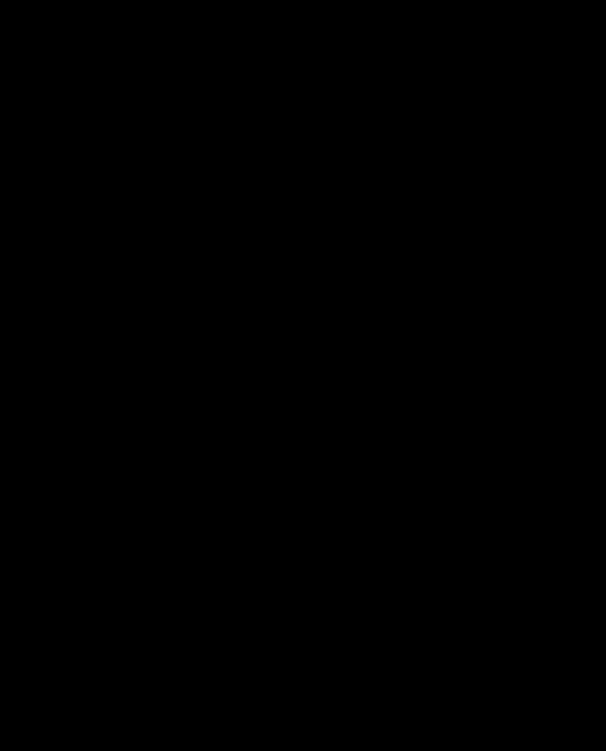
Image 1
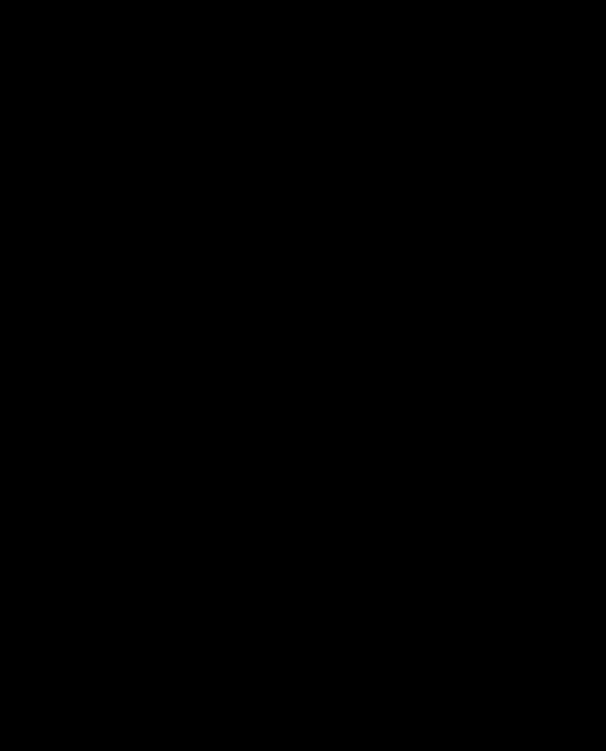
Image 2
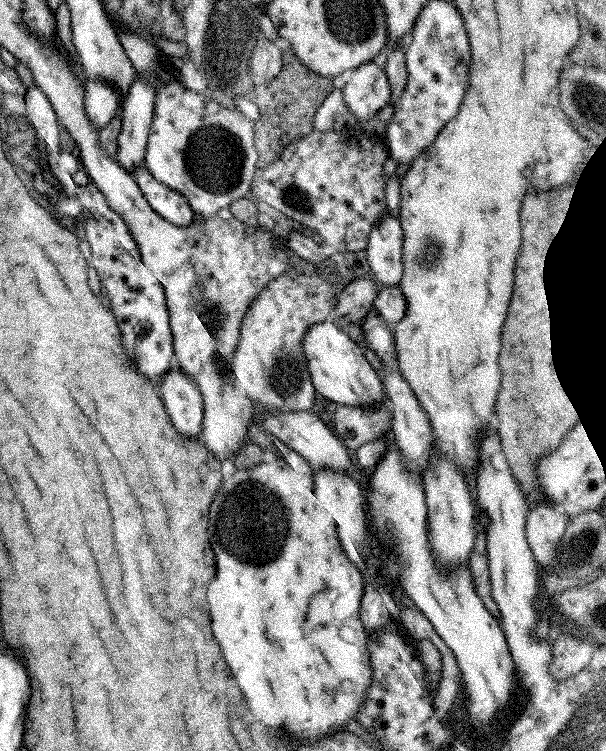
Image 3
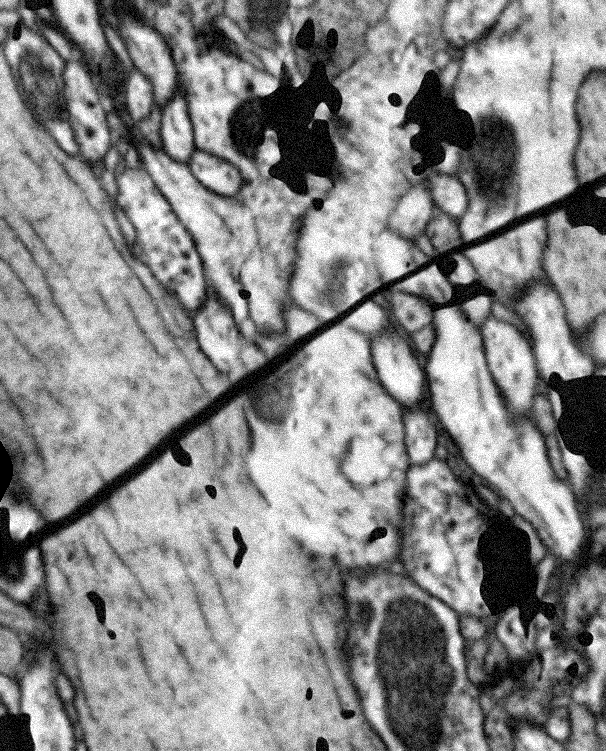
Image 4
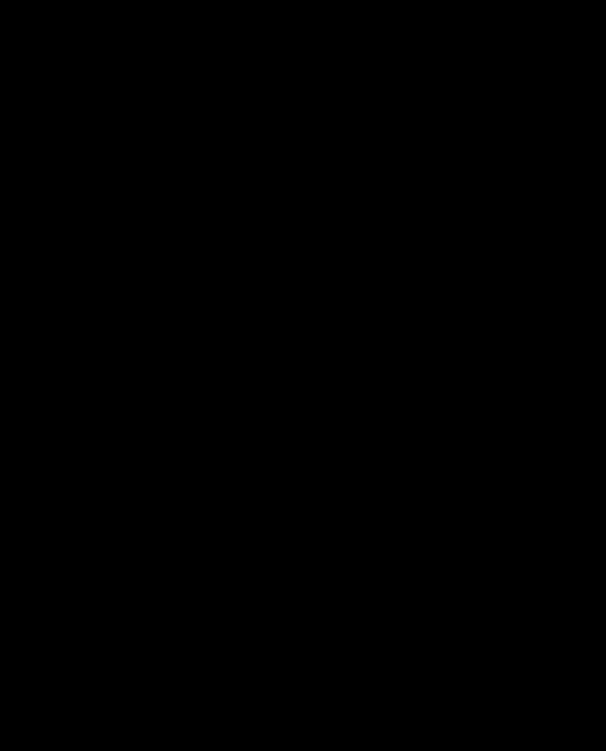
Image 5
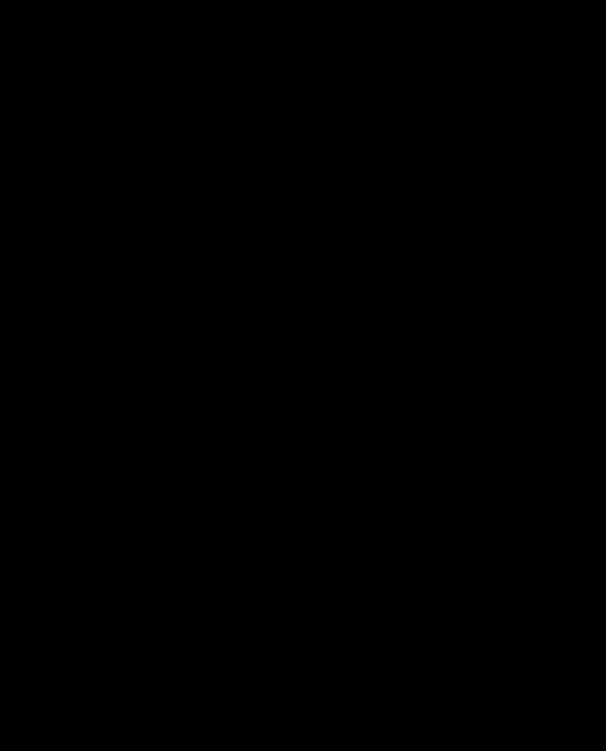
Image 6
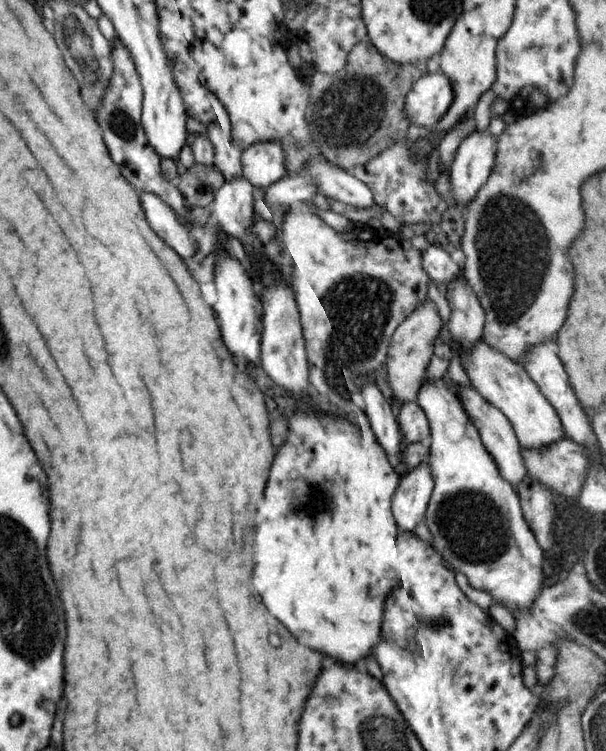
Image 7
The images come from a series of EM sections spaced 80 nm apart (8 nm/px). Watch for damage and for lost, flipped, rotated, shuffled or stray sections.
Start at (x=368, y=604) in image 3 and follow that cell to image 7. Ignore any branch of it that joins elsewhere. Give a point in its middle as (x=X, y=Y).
(x=410, y=502)

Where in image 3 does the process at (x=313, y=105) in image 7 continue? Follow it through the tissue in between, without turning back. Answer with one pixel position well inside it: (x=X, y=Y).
(x=287, y=104)

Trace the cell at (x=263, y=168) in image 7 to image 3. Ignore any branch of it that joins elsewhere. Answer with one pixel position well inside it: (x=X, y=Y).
(x=168, y=203)

